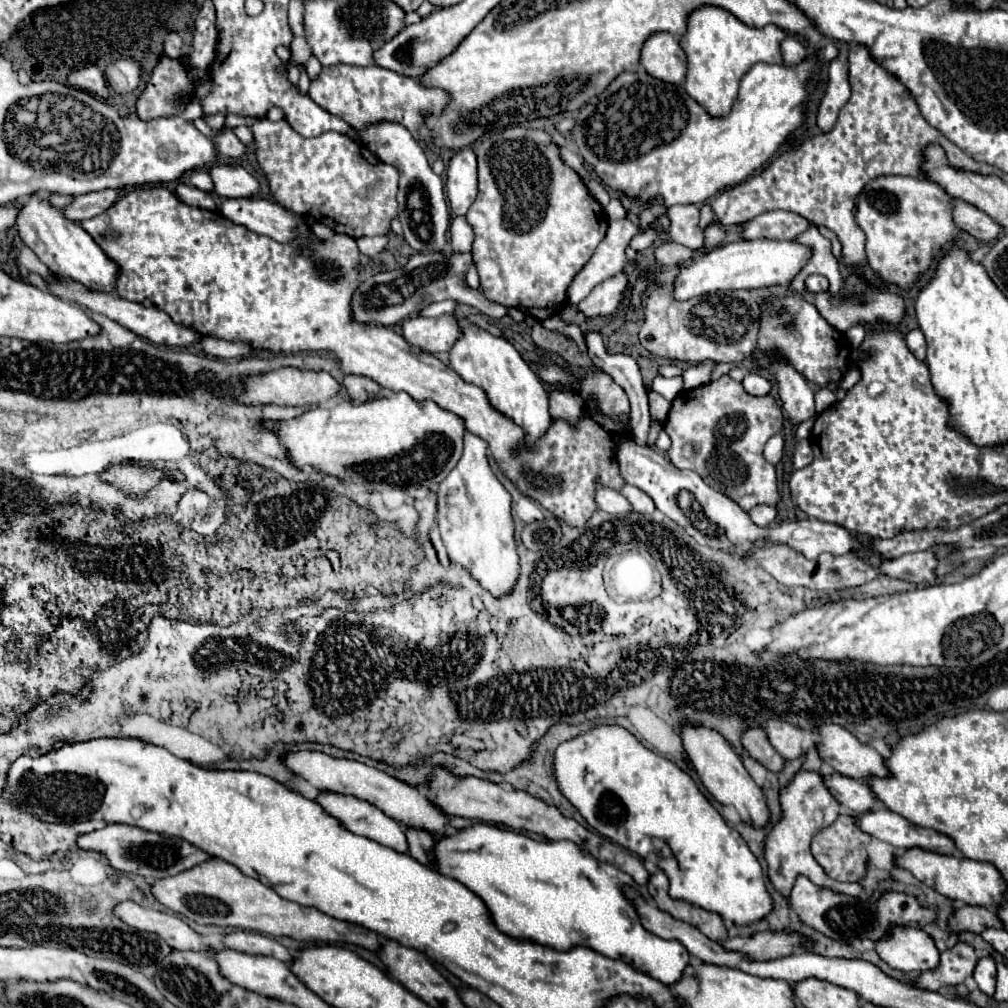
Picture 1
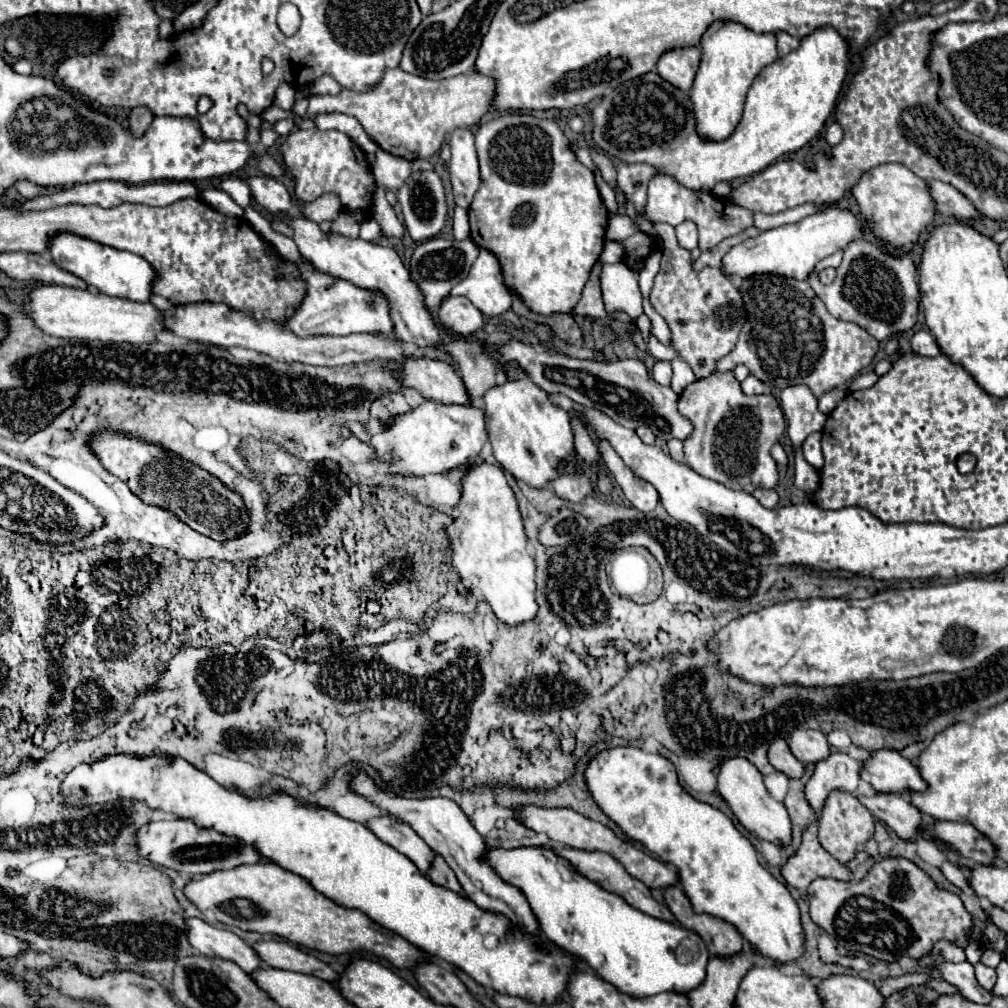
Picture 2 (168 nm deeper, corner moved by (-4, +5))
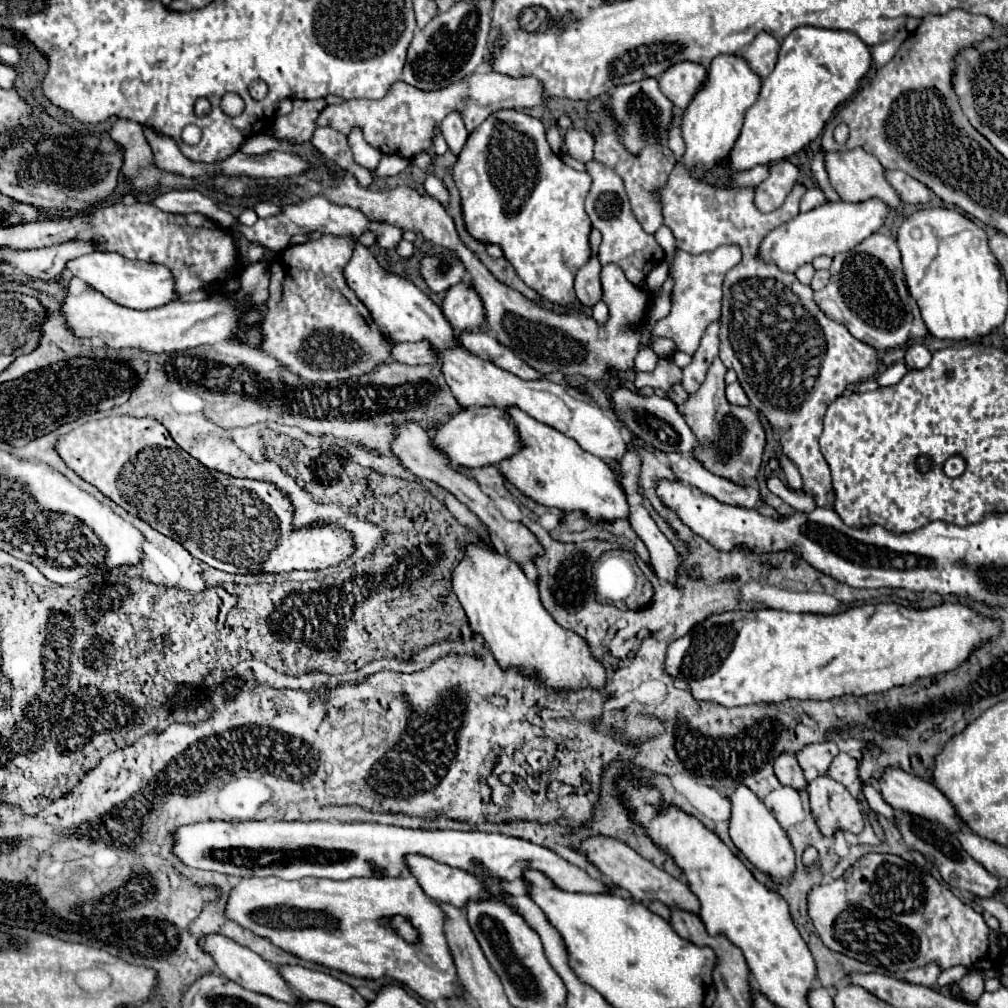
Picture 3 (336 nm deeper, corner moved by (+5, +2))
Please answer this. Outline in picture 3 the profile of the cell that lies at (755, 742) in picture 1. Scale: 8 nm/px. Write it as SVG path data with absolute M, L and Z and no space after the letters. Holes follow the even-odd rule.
M778 755L776 757L776 763L774 763L774 773L778 777L778 781L782 785L788 785L792 789L802 789L806 787L806 779L804 779L804 773L796 761L794 755Z

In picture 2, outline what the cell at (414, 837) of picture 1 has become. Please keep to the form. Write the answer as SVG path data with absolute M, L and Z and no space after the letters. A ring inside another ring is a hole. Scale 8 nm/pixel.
M435 856L431 870L429 870L429 880L437 886L443 886L443 888L449 888L457 894L463 894L463 888L459 884L459 880L455 878L455 872L445 864L445 860L441 856Z

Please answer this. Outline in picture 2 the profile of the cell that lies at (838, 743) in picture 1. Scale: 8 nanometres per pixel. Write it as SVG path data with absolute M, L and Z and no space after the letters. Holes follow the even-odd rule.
M881 750L881 752L871 754L871 758L863 762L861 778L871 782L877 792L887 792L887 794L905 794L905 792L927 790L927 782L921 778L917 766L913 766L907 758L903 758L899 752L893 752L893 750Z

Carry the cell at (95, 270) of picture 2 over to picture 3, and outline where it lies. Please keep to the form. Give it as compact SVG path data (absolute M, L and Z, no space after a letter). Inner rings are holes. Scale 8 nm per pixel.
M94 251L94 253L82 255L80 259L68 261L66 271L70 271L72 277L82 279L94 291L102 293L104 297L112 299L114 303L130 307L130 309L154 309L154 307L160 307L160 305L166 305L166 303L178 299L178 293L174 289L174 277L172 277L170 269L164 265L158 265L158 263L130 261L118 253Z

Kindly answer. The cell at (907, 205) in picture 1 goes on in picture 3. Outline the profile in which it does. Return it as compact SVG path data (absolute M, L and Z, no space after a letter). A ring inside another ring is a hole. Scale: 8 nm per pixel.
M852 149L852 151L844 151L844 153L826 153L826 171L828 171L828 179L832 189L840 195L842 201L848 203L860 203L864 199L884 199L884 203L888 203L888 207L892 207L892 211L896 215L904 213L904 203L900 199L900 195L896 195L896 191L892 191L892 185L888 183L888 179L884 179L884 167L880 165L880 161L866 153L864 149Z

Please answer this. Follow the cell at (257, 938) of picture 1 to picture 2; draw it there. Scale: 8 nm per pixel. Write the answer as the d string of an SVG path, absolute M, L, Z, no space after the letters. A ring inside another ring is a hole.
M267 940L267 942L257 942L253 948L261 956L261 960L271 968L309 974L309 976L321 978L321 980L331 982L331 984L339 980L339 974L335 970L331 970L325 962L317 960L315 956L299 950L297 946L293 946L289 942Z

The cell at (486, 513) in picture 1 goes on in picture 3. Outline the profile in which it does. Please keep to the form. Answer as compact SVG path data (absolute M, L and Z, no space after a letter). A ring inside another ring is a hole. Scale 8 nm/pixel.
M470 543L466 547L464 559L452 573L452 587L470 619L470 627L484 639L484 643L490 647L500 667L504 669L520 667L520 671L528 675L542 673L544 683L556 689L602 687L606 683L604 667L598 661L594 661L582 637L574 635L572 631L566 631L552 619L552 615L540 603L536 585L524 575L518 563L512 563L512 559L508 559L508 553L498 553L496 549L484 543Z

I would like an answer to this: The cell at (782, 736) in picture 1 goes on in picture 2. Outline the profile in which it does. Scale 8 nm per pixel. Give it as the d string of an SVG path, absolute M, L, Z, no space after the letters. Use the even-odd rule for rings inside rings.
M797 730L793 732L793 736L789 736L787 744L795 758L801 760L803 764L817 764L829 758L831 754L827 736L819 730Z

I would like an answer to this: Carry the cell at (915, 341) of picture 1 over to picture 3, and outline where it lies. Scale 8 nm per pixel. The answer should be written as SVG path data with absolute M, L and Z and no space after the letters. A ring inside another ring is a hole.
M914 343L906 349L906 365L908 369L924 369L932 359L932 353L926 345Z

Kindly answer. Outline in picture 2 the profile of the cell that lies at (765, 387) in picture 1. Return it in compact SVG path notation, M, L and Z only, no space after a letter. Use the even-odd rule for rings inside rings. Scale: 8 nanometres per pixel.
M747 376L743 382L741 382L741 390L747 394L747 396L755 396L755 394L767 394L769 388L767 384L761 384L755 376Z

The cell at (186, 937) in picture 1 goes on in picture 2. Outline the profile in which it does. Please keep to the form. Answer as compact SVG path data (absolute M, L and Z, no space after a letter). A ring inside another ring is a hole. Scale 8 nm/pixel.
M191 918L187 920L187 924L189 924L187 938L199 954L231 960L239 968L243 968L247 974L263 966L263 960L257 956L257 952L231 930L215 928L201 918Z

